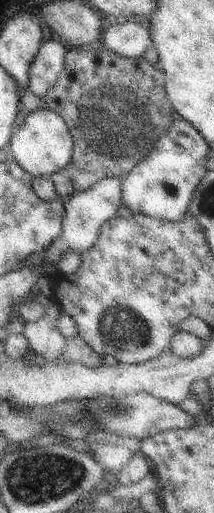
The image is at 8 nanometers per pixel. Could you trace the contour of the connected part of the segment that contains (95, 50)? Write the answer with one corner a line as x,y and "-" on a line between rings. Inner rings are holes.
101,44
81,51
67,48
63,73
44,101
61,114
72,133
74,150
66,169
75,192
103,178
129,175
178,118
167,99
165,75
159,66
143,56
121,57

